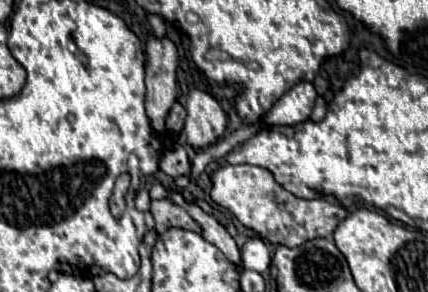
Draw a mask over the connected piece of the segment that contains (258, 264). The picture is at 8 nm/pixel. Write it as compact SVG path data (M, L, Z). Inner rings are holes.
M251 238L241 248L241 260L243 260L243 266L247 270L255 270L255 272L261 274L261 272L269 269L271 252L269 252L267 244L261 238Z

